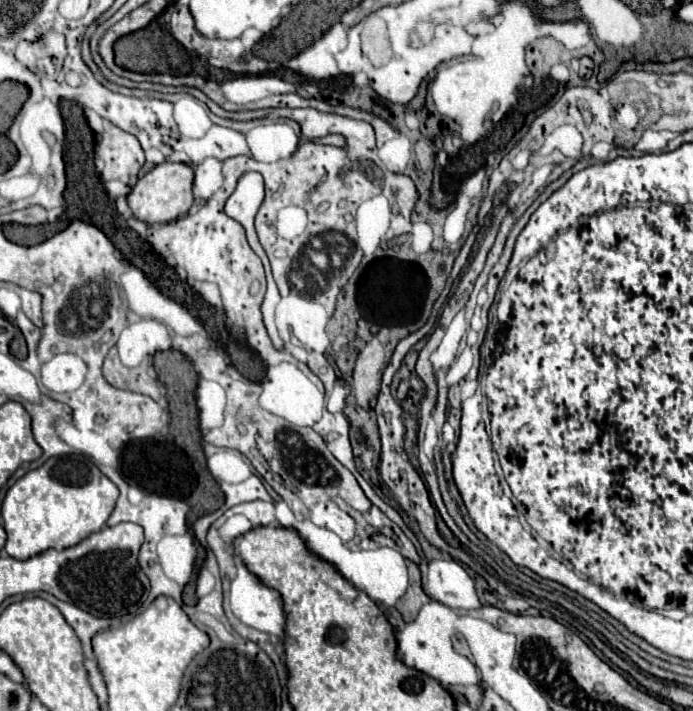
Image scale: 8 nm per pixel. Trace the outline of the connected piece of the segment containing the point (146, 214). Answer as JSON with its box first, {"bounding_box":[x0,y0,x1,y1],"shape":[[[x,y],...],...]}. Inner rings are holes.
{"bounding_box":[127,162,193,224],"shape":[[[163,162],[137,180],[137,184],[127,194],[127,204],[137,220],[143,220],[145,224],[167,224],[187,214],[189,208],[193,206],[191,184],[193,184],[191,166],[181,162]]]}

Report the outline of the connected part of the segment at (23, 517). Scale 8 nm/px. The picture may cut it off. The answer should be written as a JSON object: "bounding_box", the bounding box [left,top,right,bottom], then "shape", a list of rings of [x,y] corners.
{"bounding_box":[1,454,119,560],"shape":[[[71,454],[71,456],[57,456],[49,458],[43,466],[27,472],[23,478],[19,478],[5,494],[3,506],[1,506],[1,516],[3,516],[3,528],[7,532],[7,542],[5,542],[5,552],[11,558],[17,560],[27,560],[31,556],[37,556],[49,548],[53,550],[67,550],[81,540],[85,540],[89,534],[99,532],[109,514],[115,508],[115,502],[119,498],[117,486],[83,454]]]}

